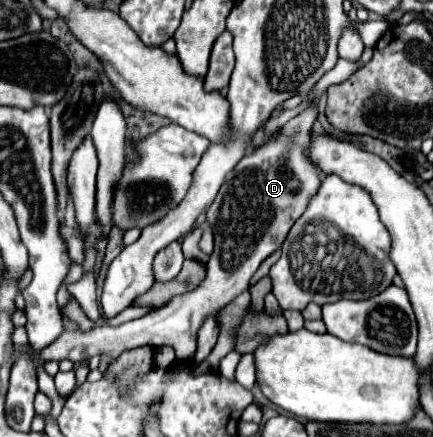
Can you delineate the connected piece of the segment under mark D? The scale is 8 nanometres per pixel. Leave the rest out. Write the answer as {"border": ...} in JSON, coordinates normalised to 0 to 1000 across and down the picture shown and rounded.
{"border":[[[727,231],[704,254],[695,254],[686,268],[677,268],[667,281],[658,281],[626,323],[603,332],[603,341],[589,341],[589,346],[570,350],[570,359],[561,359],[547,373],[547,382],[524,400],[524,410],[510,423],[497,460],[478,478],[478,506],[483,506],[487,524],[492,524],[492,538],[497,538],[497,574],[492,574],[492,584],[478,602],[478,629],[460,648],[455,661],[400,680],[390,693],[381,693],[367,707],[344,712],[326,730],[307,730],[307,735],[293,735],[293,739],[279,739],[279,744],[247,744],[247,739],[238,744],[229,735],[210,757],[145,757],[113,794],[104,794],[90,808],[90,826],[109,831],[109,826],[159,822],[169,831],[201,831],[201,822],[215,817],[215,812],[252,812],[252,817],[266,822],[284,803],[330,794],[330,789],[353,789],[353,794],[395,789],[404,799],[413,826],[441,822],[450,812],[450,799],[455,799],[455,757],[460,757],[464,739],[473,735],[473,725],[497,721],[506,707],[515,707],[524,693],[533,693],[543,675],[561,670],[561,661],[575,657],[575,638],[584,634],[594,611],[630,574],[649,570],[672,515],[700,492],[700,478],[709,474],[709,460],[714,460],[718,442],[727,442],[727,432],[737,432],[737,414],[741,414],[737,396],[741,391],[709,359],[718,291],[732,272],[732,259],[737,254],[732,254],[732,231]]]}

